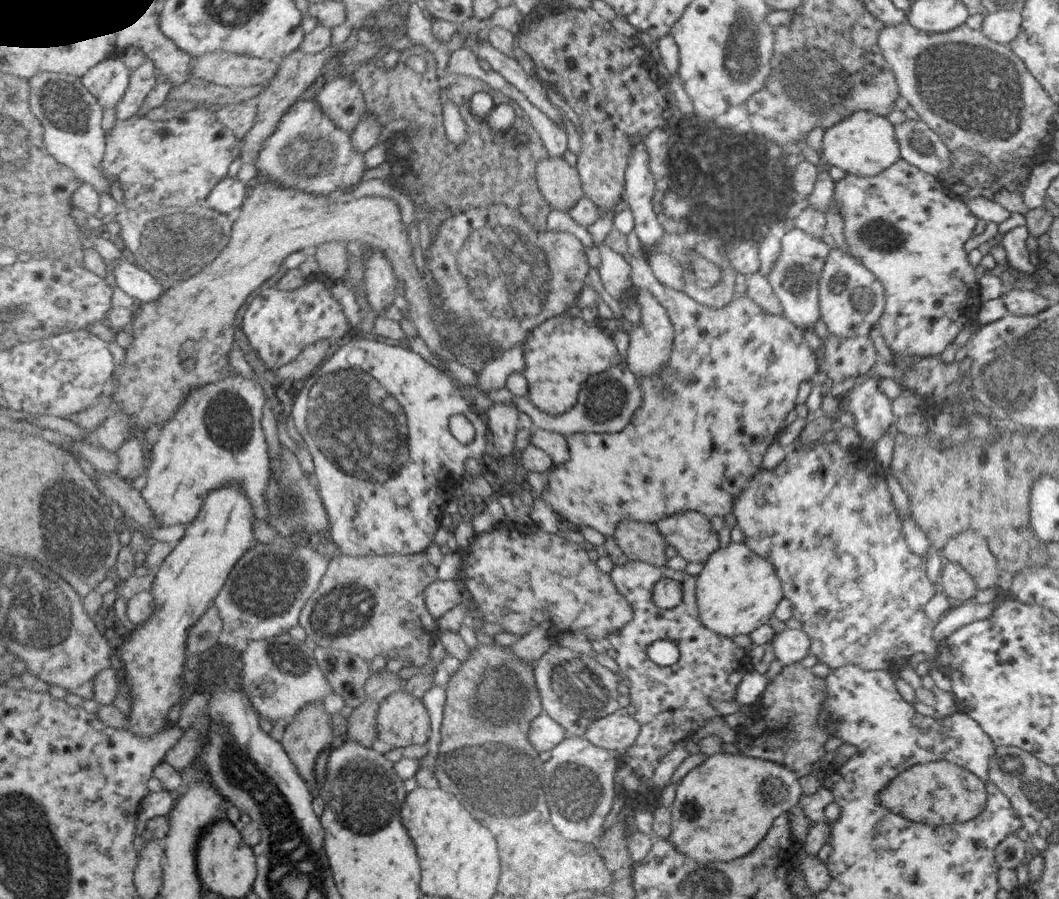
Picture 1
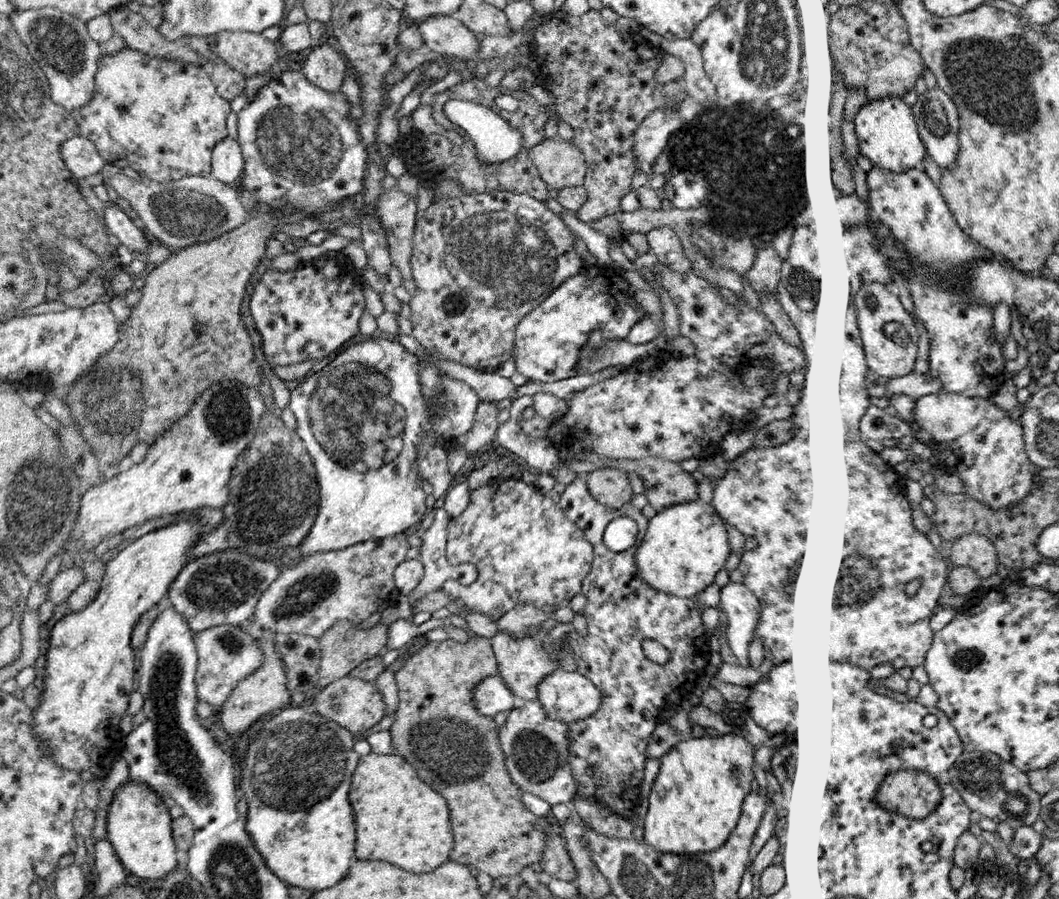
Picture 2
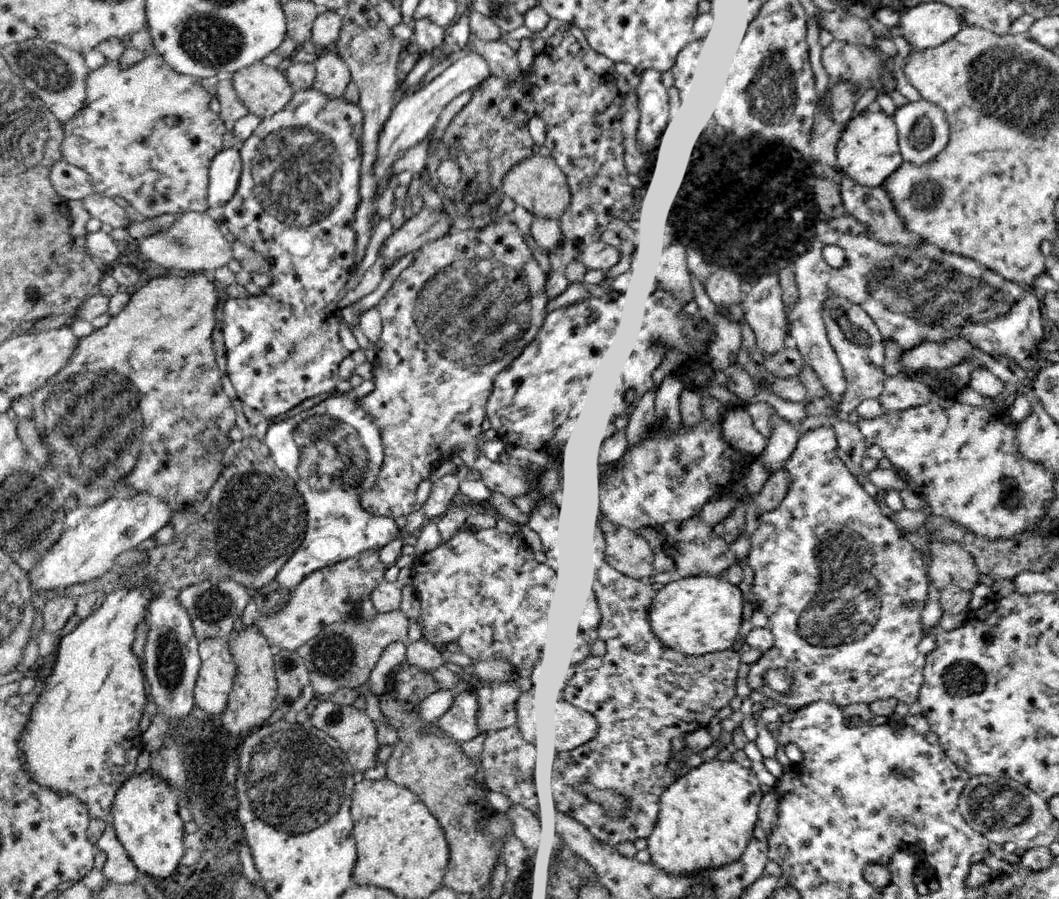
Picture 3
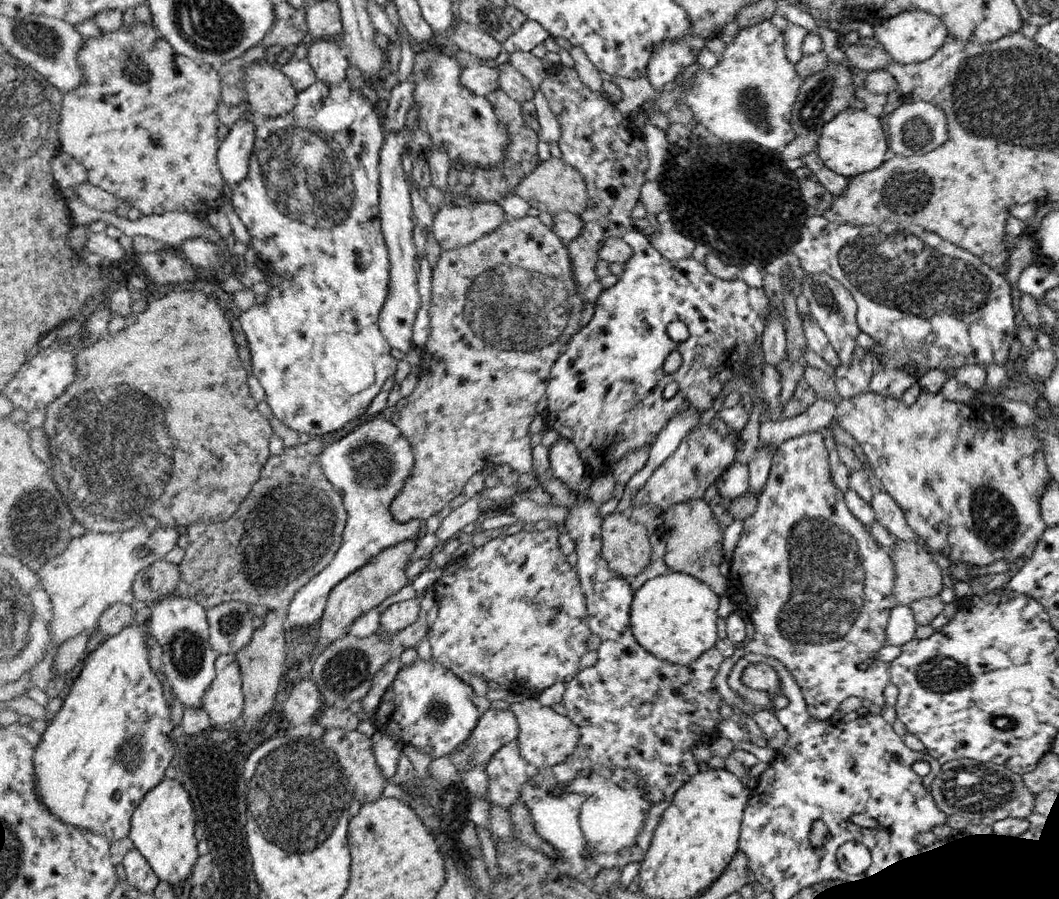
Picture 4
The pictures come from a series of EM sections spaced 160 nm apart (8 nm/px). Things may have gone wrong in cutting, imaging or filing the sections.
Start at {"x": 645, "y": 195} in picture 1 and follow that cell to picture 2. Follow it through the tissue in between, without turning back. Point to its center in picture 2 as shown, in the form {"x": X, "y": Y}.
{"x": 653, "y": 137}

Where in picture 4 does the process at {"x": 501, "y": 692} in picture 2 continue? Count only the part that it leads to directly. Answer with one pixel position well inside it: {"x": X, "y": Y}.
{"x": 423, "y": 705}

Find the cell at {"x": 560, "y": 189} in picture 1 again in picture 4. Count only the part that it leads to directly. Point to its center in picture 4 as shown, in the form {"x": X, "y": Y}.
{"x": 559, "y": 187}

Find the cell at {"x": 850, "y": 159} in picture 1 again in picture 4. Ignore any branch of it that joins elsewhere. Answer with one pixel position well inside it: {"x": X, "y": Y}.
{"x": 851, "y": 145}

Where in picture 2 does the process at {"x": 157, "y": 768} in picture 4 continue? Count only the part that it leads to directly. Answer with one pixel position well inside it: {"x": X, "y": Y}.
{"x": 88, "y": 688}

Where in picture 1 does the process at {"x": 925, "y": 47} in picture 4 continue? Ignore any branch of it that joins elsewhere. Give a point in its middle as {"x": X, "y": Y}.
{"x": 938, "y": 14}

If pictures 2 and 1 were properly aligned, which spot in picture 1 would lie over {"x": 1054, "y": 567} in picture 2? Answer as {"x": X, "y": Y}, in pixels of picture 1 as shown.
{"x": 1047, "y": 560}

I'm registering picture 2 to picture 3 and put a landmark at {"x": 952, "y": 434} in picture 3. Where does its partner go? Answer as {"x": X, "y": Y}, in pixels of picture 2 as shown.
{"x": 979, "y": 424}

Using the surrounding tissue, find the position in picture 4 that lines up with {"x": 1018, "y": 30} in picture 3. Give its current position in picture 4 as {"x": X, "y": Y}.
{"x": 1009, "y": 35}

